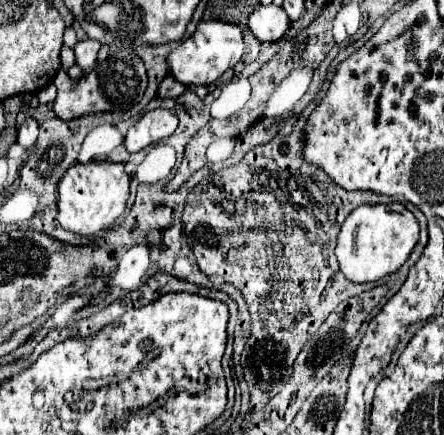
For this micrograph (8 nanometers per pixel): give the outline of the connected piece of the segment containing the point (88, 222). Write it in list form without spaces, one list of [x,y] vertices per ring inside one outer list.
[[[89,162],[73,164],[57,186],[57,218],[61,226],[79,236],[95,236],[115,224],[115,220],[125,212],[129,198],[129,174],[123,164],[113,162]]]

